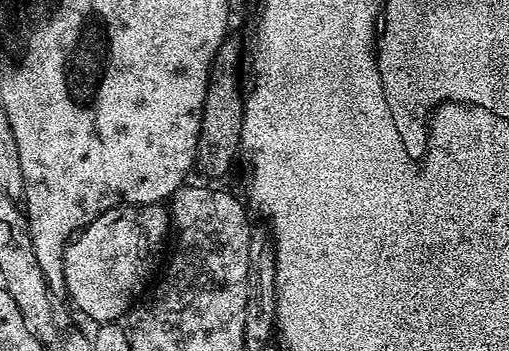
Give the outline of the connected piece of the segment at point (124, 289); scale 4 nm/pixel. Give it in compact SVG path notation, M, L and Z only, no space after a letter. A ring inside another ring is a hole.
M124 204L100 214L69 242L63 257L71 303L98 325L123 318L151 277L169 233L170 213L161 204Z

